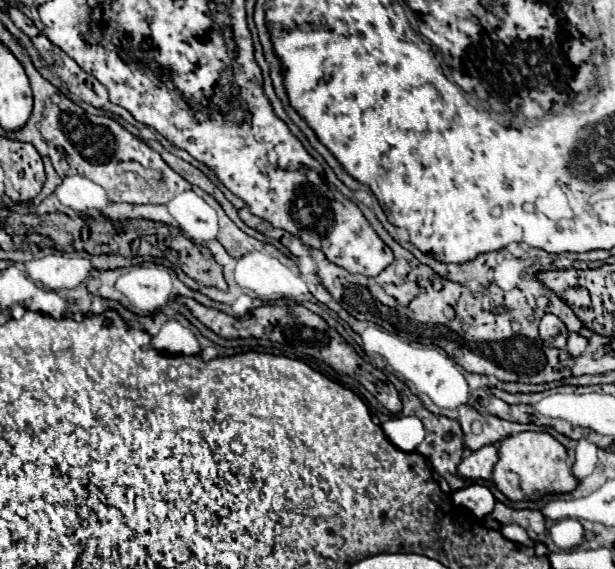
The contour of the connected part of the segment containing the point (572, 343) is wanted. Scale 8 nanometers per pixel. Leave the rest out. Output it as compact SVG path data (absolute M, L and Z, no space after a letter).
M572 332L572 334L568 336L566 350L568 350L568 354L570 354L570 356L580 356L580 354L586 350L586 346L588 346L588 340L586 340L582 334Z

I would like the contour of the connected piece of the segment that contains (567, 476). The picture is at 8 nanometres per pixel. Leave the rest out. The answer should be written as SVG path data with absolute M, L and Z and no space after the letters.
M520 432L500 442L498 462L494 466L494 484L510 500L528 500L552 492L572 492L578 480L568 466L566 448L548 432Z

